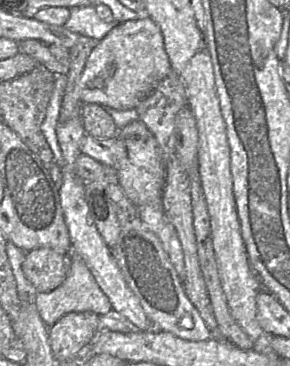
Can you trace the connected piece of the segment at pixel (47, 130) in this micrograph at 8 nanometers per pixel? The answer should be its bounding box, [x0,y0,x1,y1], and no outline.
[41,75,67,168]

